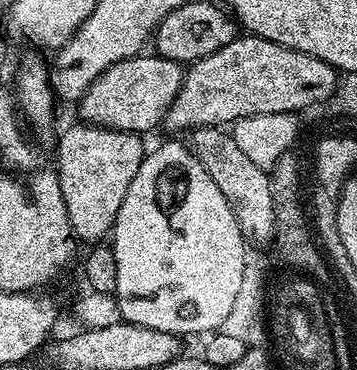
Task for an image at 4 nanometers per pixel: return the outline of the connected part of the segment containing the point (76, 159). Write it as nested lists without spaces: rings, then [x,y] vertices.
[[[76,122],[60,136],[60,145],[54,155],[56,176],[60,179],[66,214],[70,218],[72,235],[77,241],[100,242],[116,225],[122,198],[138,174],[146,155],[146,147],[139,135],[113,128],[99,128],[96,124]]]

